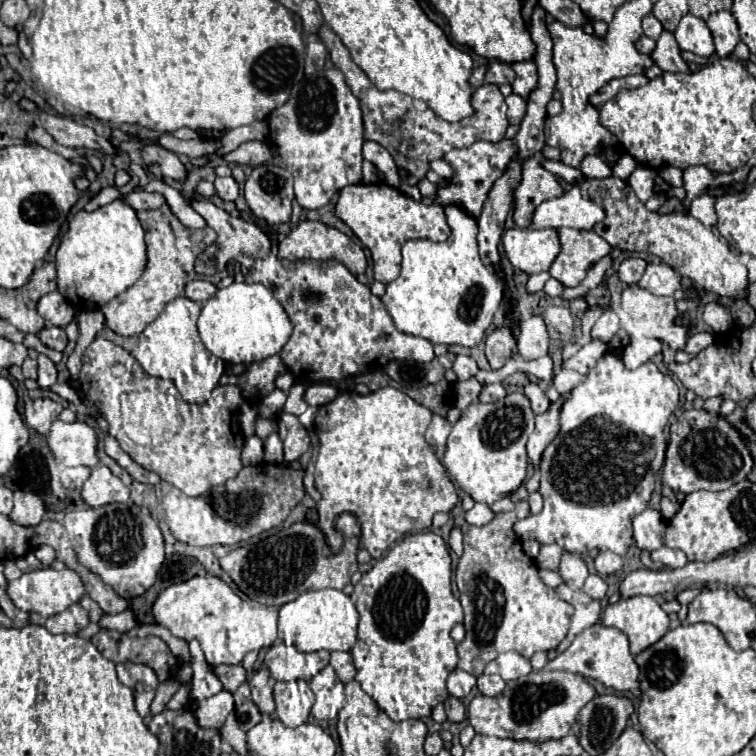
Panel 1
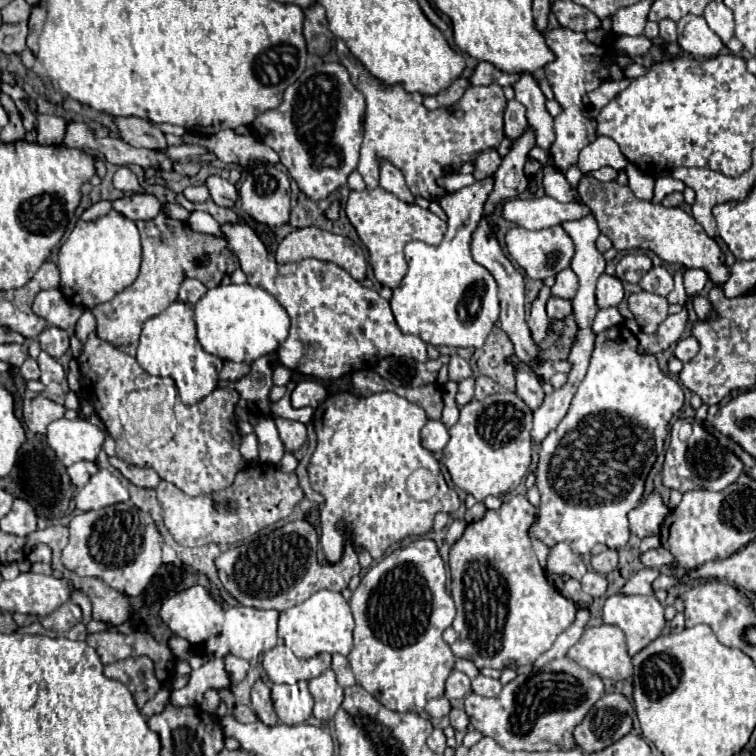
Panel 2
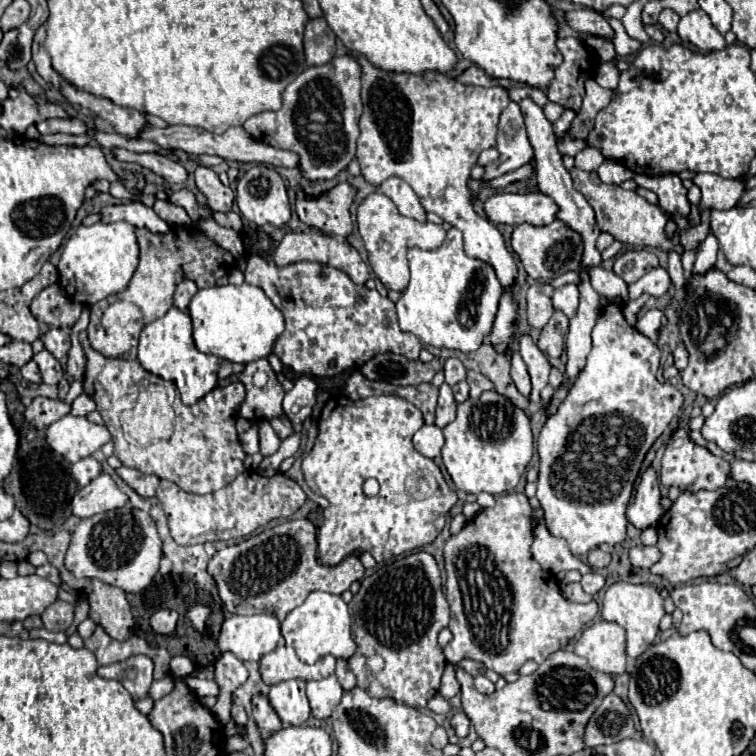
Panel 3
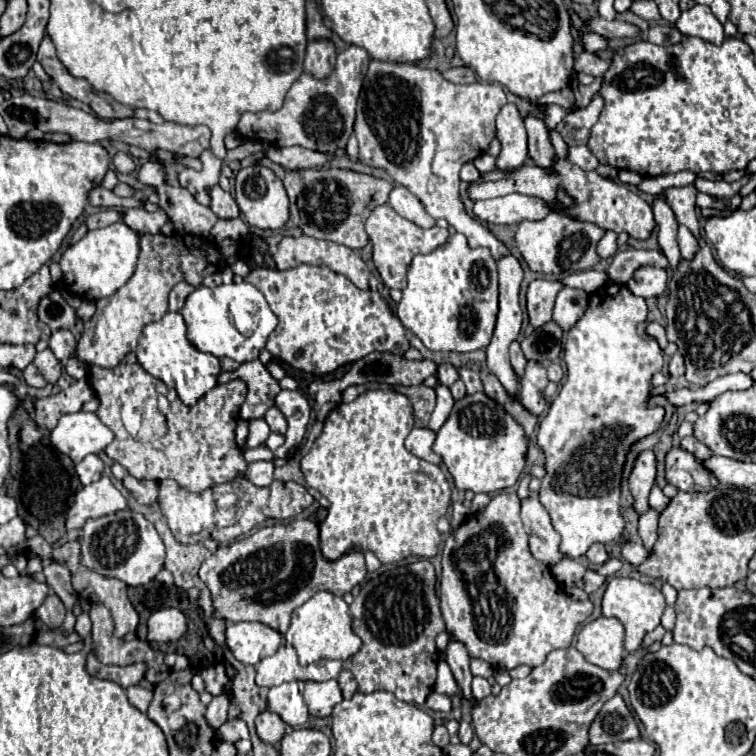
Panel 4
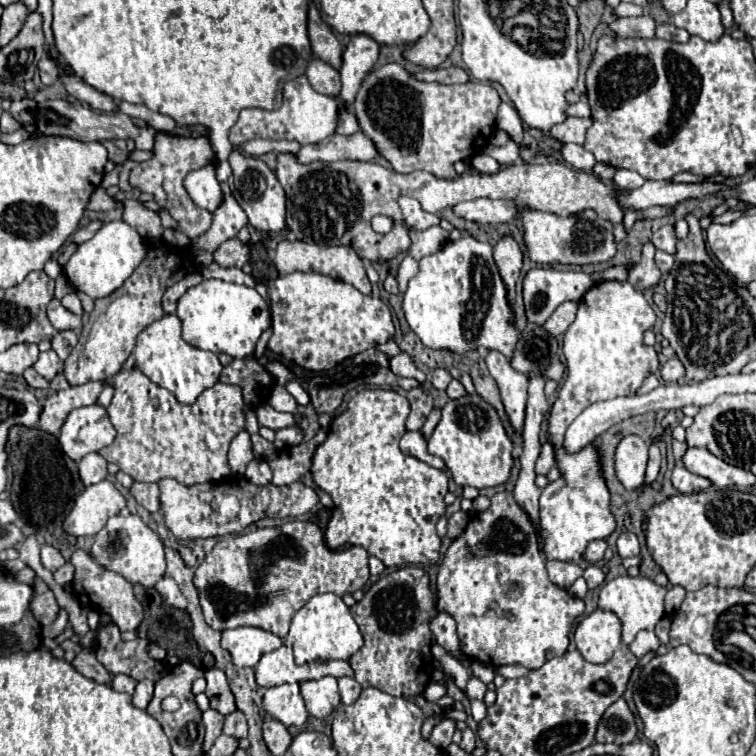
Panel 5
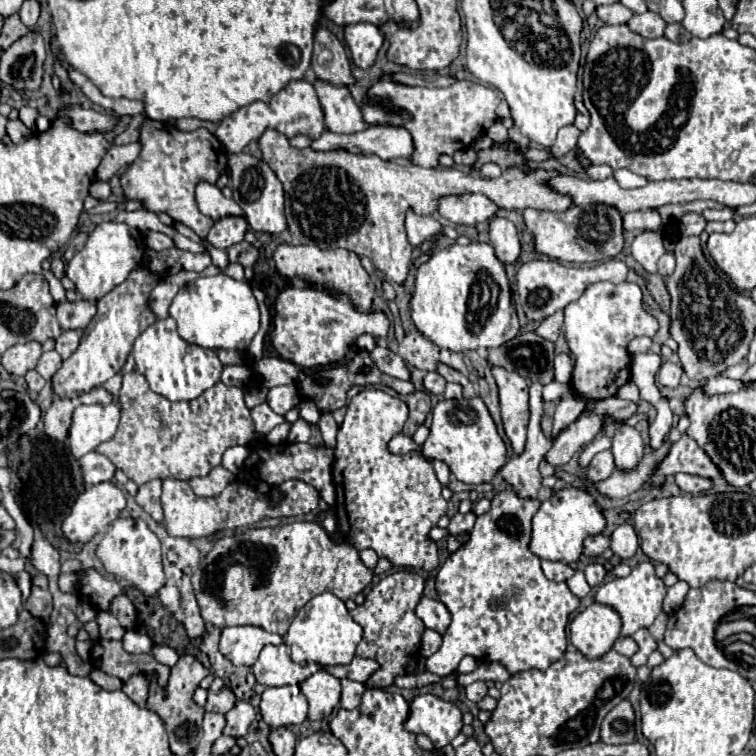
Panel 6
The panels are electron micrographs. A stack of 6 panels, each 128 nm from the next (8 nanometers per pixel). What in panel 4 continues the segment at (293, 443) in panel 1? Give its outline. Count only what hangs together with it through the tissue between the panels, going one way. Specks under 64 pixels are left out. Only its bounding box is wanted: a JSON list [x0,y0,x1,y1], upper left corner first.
[264,408,286,434]

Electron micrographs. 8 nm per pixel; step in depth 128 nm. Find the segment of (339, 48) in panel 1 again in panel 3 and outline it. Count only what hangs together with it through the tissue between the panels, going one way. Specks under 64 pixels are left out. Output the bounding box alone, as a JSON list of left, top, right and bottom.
[356,56,550,402]

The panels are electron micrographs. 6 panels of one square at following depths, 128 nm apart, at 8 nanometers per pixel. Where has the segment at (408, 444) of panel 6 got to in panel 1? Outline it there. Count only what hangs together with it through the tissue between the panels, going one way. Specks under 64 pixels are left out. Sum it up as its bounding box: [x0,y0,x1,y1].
[426,416,452,448]

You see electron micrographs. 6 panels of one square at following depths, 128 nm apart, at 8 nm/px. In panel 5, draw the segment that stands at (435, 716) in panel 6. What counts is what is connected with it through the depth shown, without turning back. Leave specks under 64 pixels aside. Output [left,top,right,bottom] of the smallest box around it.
[430,718,456,750]

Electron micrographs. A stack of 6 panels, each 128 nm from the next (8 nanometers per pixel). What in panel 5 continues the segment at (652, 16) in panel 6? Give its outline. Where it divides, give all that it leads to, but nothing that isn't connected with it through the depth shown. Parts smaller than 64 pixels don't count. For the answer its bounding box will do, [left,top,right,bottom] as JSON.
[610,14,656,38]

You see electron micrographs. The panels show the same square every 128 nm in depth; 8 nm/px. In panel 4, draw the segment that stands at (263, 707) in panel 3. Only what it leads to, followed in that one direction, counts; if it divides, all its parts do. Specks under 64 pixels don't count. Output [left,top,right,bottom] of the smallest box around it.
[256,710,286,746]

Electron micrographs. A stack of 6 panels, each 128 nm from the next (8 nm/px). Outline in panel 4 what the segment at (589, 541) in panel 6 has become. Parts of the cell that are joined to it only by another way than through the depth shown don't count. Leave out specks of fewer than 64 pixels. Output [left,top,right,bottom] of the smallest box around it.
[586,544,608,566]

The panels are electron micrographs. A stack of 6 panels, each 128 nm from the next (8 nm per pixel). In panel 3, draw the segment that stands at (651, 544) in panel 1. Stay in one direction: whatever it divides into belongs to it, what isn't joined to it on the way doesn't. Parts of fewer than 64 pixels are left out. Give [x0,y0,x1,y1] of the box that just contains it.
[626,468,664,530]

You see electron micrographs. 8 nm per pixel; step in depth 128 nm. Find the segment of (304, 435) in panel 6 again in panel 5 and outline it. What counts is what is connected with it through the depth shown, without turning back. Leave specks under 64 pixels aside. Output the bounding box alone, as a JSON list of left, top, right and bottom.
[276,426,304,448]

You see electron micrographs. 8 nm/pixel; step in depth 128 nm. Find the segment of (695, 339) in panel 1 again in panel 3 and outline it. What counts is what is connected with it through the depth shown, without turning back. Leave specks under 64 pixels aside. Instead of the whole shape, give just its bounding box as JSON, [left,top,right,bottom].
[672,344,688,372]

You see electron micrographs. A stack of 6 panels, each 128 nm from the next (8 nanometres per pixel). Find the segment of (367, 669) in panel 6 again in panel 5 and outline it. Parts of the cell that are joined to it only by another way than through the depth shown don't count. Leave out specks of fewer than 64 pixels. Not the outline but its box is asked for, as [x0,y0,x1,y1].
[254,644,354,688]

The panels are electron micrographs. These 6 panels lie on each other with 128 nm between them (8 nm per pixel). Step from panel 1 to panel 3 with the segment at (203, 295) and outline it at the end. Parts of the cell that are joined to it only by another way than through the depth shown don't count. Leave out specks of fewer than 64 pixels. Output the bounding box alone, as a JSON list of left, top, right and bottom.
[174,280,196,310]

